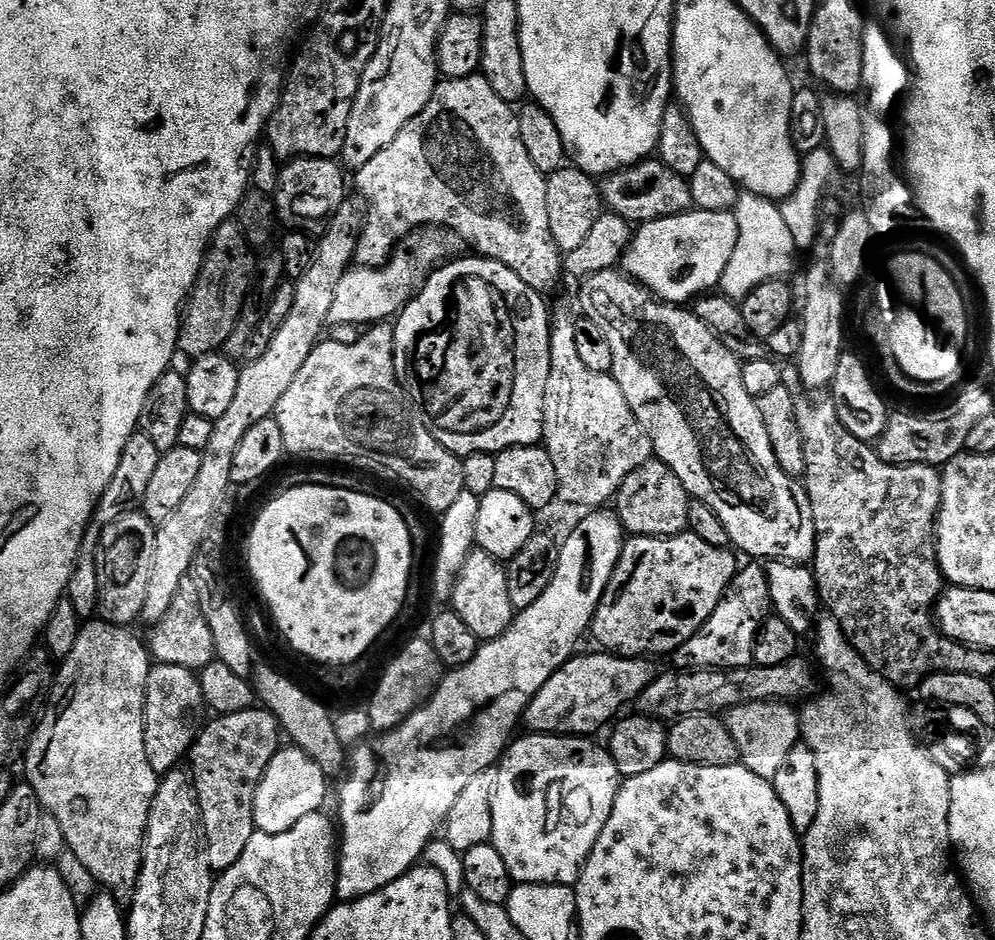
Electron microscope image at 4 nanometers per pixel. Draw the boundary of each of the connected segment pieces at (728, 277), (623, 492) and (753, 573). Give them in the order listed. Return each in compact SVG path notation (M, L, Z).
M751 194L737 195L734 215L738 222L738 242L734 242L734 254L726 262L718 288L729 300L739 302L762 282L788 278L796 264L798 249L790 228L783 221L781 209L773 201Z
M653 458L638 466L638 470L634 470L624 479L614 497L614 514L620 520L621 529L632 536L678 536L689 527L689 503L688 491L678 477L661 460Z
M748 562L741 567L724 591L714 614L674 654L675 667L680 670L723 670L747 668L752 664L752 651L760 625L770 612L768 578L759 563Z

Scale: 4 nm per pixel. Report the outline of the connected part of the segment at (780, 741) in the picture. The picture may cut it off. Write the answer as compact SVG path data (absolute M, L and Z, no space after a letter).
M763 700L757 704L739 704L727 713L726 723L734 738L739 763L758 774L758 778L772 781L782 762L786 762L786 754L790 754L790 750L797 747L801 739L797 715L788 708L791 707L784 702Z

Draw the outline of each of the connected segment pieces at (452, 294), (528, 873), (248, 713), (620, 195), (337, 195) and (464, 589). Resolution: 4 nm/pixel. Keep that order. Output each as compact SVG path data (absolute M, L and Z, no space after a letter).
M468 254L465 260L454 260L435 269L423 288L408 301L408 305L400 309L395 317L392 330L392 357L396 367L396 378L402 385L405 397L422 413L428 433L443 448L450 450L458 458L473 456L479 452L495 454L504 452L508 448L539 445L544 435L544 391L550 370L550 338L552 337L550 312L548 316L548 308L540 297L543 295L526 282L522 282L518 274L514 274L505 264L497 260L481 258L476 254Z
M524 734L521 740L513 739L498 761L492 782L492 839L490 843L502 854L502 862L506 862L506 870L512 875L516 884L567 884L575 885L580 879L580 869L584 867L592 852L594 842L598 842L598 834L602 834L602 826L606 826L606 818L610 818L610 810L616 801L616 792L622 783L622 774L612 760L612 753L600 748L588 738L571 734Z
M253 706L229 716L216 716L201 727L192 745L190 761L196 802L200 806L202 836L206 841L206 859L213 873L225 872L242 858L242 850L246 850L246 842L250 842L254 831L252 803L256 787L281 747L280 723L263 706Z
M645 158L631 168L609 172L598 189L607 211L637 225L677 216L689 211L692 205L689 181L668 169L659 158Z
M298 156L279 169L280 177L274 193L276 216L292 230L309 230L315 224L323 225L344 205L345 169L335 159L327 160L317 156Z
M471 552L456 576L450 608L458 614L458 618L462 618L462 622L466 622L466 626L470 626L477 641L487 642L502 635L514 619L514 609L506 590L505 565L485 552Z

